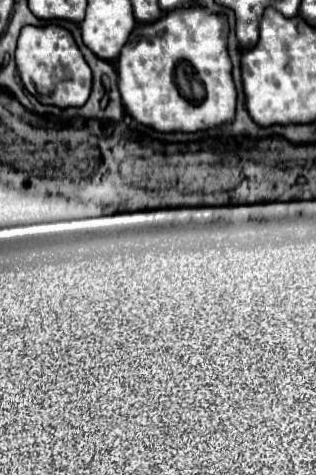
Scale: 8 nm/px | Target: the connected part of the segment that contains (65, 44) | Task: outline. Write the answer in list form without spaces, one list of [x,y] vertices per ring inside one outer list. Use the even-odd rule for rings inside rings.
[[[58,25],[24,27],[18,37],[16,67],[24,87],[42,103],[56,107],[82,107],[92,89],[92,71],[84,61],[70,31]]]

